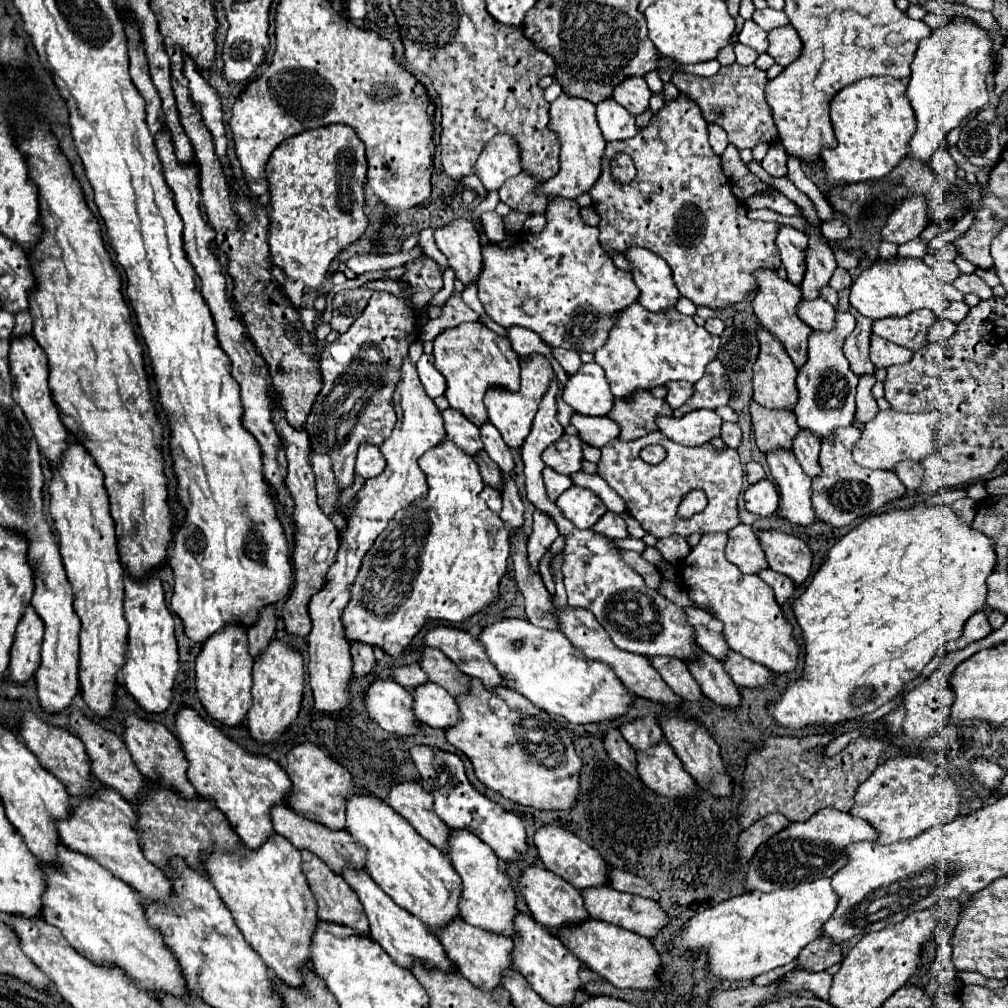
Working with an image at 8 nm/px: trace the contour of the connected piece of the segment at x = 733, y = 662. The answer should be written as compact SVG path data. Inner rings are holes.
M734 651L728 653L728 659L724 661L724 665L738 687L764 689L764 687L772 685L772 681L774 681L774 673L770 669L766 669L764 665L754 663Z

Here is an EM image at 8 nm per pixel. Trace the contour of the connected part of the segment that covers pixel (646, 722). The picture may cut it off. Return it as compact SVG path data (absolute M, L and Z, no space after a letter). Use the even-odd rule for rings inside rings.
M648 715L642 721L634 721L634 723L626 723L620 727L622 737L628 741L628 745L638 753L638 751L646 751L654 745L658 745L664 737L660 725L656 723L656 719L652 715Z

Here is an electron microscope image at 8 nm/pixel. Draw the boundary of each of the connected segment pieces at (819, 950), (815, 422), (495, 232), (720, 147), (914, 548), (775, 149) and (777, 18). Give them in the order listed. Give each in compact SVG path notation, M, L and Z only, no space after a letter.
M820 937L798 955L798 965L806 971L826 971L830 965L840 963L842 955L842 943L836 943L830 937Z
M838 311L834 331L830 331L830 333L814 331L812 333L812 337L808 341L808 361L798 371L796 387L800 393L800 399L794 409L794 415L796 415L798 427L810 431L820 441L832 441L832 435L838 427L852 425L852 421L854 421L854 411L856 411L854 395L856 395L858 377L854 377L854 373L850 373L850 365L848 365L842 349L834 349L834 339L842 343L846 339L846 335L850 335L854 331L854 327L856 327L854 315Z
M496 211L482 213L482 225L484 225L484 231L486 231L488 241L498 243L498 241L504 241L506 239L504 225L502 225L502 217Z
M708 125L708 133L710 133L710 145L712 145L712 151L714 151L716 155L722 155L724 149L728 147L726 133L722 133L722 129L718 129L716 125Z
M914 505L910 509L890 509L880 515L868 517L864 523L854 527L850 533L846 533L830 551L828 559L822 563L822 567L816 571L812 577L812 583L806 587L800 599L794 603L794 613L798 619L798 625L802 627L802 635L806 641L806 667L804 667L804 677L796 683L790 683L786 687L786 693L778 703L770 707L770 715L782 725L790 729L814 725L814 723L838 723L838 721L848 721L862 717L866 713L876 711L890 699L894 699L902 687L912 681L914 677L920 675L920 671L926 667L926 663L936 655L944 643L958 639L962 635L962 627L972 617L974 613L982 611L986 605L986 577L994 571L996 565L996 553L994 553L994 541L986 537L984 533L976 531L970 523L962 521L958 513L952 509L952 505Z
M772 143L764 161L762 161L762 167L766 169L766 173L770 173L772 177L786 177L786 151L782 149L780 143Z
M766 7L762 11L756 9L752 19L754 19L754 23L758 23L766 31L772 31L776 27L782 27L782 25L788 25L790 23L790 19L786 17L784 11L776 11L776 9L770 9L770 7Z

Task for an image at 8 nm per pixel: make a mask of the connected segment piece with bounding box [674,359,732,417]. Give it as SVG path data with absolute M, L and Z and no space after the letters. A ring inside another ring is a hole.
M716 359L706 367L704 377L694 385L694 395L690 401L674 411L674 417L684 417L690 411L696 409L718 409L722 405L728 405L732 395L730 381L726 377L724 365Z

